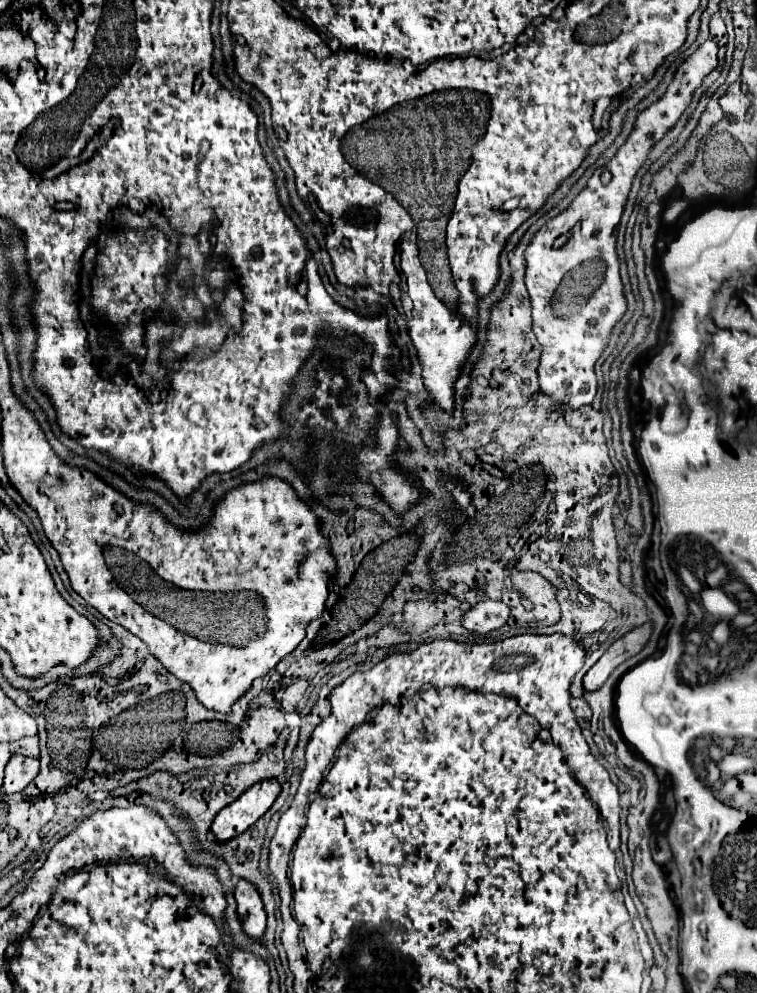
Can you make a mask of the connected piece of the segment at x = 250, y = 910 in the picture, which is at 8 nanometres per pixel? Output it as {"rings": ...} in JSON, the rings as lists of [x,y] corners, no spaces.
{"rings":[[[238,880],[234,898],[238,902],[238,914],[244,930],[254,938],[262,936],[266,930],[266,910],[254,884],[250,884],[250,880]]]}

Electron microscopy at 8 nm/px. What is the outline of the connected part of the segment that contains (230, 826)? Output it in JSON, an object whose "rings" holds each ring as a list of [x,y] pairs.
{"rings":[[[262,780],[260,784],[250,786],[236,802],[222,808],[212,824],[216,840],[226,842],[234,836],[246,832],[258,818],[262,818],[268,808],[274,804],[282,790],[278,780]]]}

